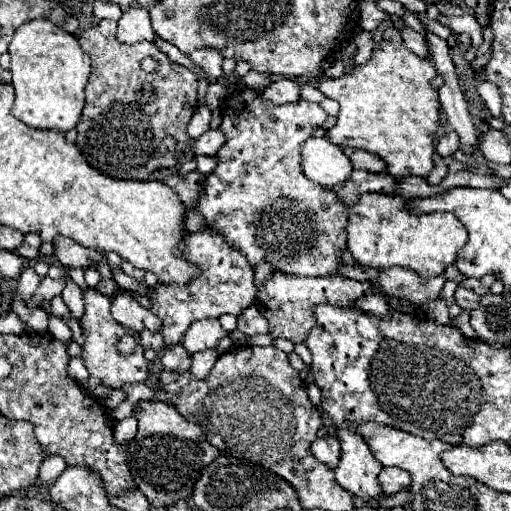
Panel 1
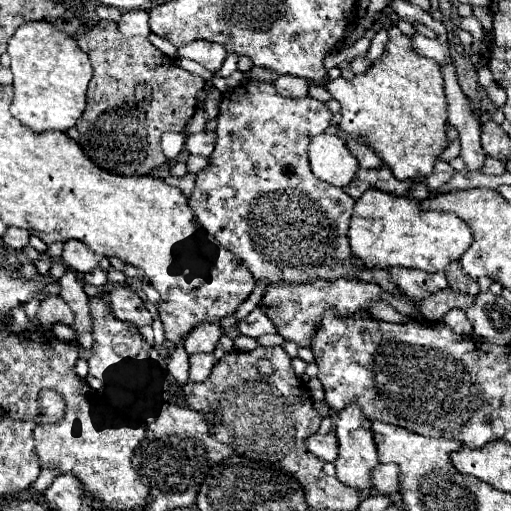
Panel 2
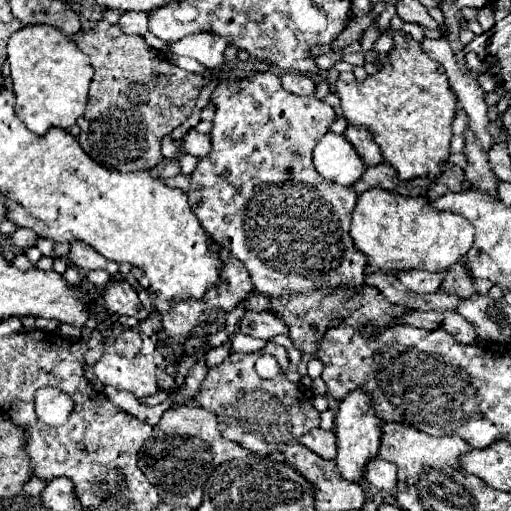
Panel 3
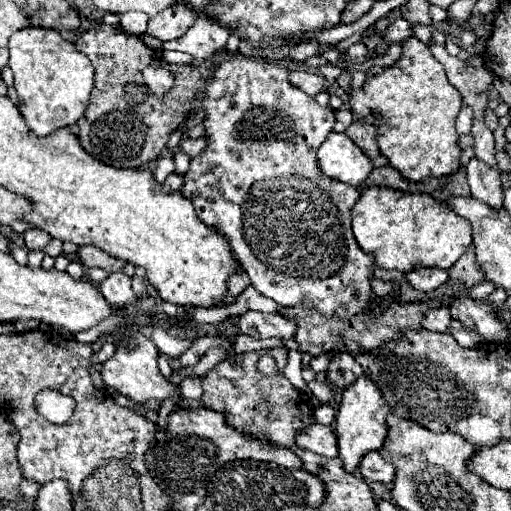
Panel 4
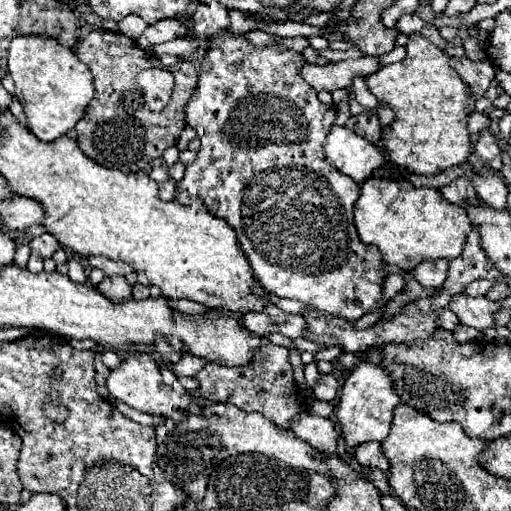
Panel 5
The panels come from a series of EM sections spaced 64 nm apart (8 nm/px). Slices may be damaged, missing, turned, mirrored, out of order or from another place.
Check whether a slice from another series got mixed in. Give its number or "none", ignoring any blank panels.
none

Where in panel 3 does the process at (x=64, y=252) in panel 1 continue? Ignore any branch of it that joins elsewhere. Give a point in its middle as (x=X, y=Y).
(x=85, y=259)

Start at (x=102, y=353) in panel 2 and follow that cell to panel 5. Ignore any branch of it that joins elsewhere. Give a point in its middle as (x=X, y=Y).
(x=138, y=382)

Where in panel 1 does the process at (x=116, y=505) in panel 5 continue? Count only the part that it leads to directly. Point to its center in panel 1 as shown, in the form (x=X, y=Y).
(x=69, y=423)

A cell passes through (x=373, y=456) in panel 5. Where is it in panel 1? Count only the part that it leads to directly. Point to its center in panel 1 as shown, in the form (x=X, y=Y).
(x=392, y=480)

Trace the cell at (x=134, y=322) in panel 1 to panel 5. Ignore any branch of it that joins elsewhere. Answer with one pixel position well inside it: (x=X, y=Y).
(x=116, y=288)

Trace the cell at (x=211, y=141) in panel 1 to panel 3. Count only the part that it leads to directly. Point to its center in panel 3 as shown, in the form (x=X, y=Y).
(x=197, y=145)

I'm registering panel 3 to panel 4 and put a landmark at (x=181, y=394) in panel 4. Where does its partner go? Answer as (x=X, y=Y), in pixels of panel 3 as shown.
(x=181, y=394)

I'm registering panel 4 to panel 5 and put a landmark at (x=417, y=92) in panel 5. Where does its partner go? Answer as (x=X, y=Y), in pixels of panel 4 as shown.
(x=417, y=98)

